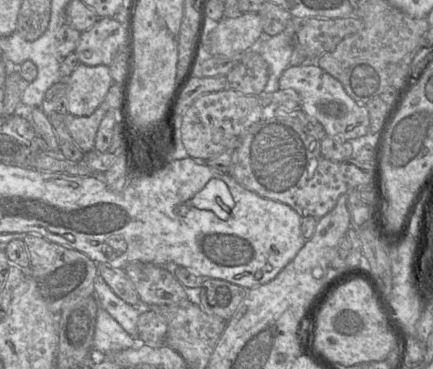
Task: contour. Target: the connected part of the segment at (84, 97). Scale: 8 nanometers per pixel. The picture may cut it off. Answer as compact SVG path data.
M80 63L66 84L68 114L83 117L90 116L100 106L114 81L108 66Z

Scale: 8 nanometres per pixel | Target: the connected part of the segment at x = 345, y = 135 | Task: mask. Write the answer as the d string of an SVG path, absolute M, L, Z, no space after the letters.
M315 62L305 64L290 65L279 79L279 90L293 89L301 98L300 109L307 115L315 118L324 128L326 135L340 140L356 140L369 133L370 119L365 106L360 106L345 91L343 85L321 69Z

